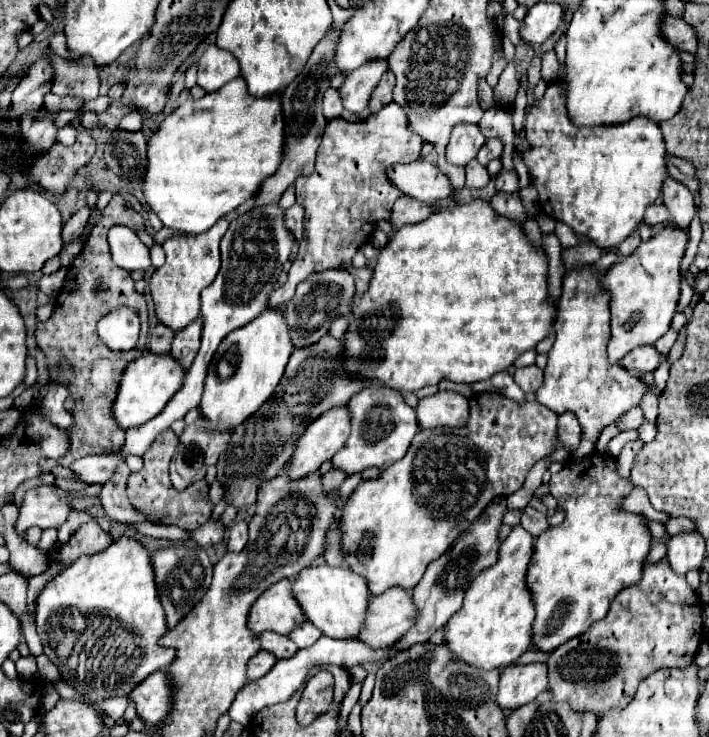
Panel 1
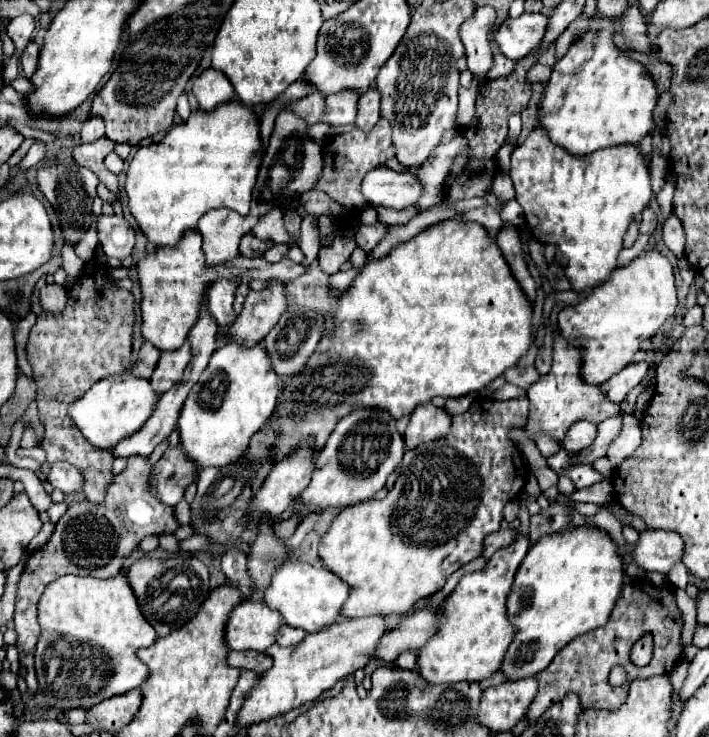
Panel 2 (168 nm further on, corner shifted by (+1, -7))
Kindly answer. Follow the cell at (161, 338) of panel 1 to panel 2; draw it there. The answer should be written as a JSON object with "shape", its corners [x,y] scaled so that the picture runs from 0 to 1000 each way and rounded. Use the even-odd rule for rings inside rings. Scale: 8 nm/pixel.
{"shape":[[[202,464],[199,475],[196,475],[196,483],[193,483],[193,491],[190,491],[190,497],[188,497],[185,505],[190,510],[196,510],[196,513],[210,516],[213,507],[216,507],[216,502],[219,502],[219,494],[221,494],[224,483],[227,483],[227,475],[216,472],[216,467],[210,467],[210,464]]]}

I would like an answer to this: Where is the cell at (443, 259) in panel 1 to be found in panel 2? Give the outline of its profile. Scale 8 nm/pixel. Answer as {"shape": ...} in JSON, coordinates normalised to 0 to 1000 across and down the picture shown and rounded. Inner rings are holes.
{"shape":[[[628,299],[619,301],[614,307],[605,307],[602,312],[597,312],[594,318],[588,318],[585,323],[560,331],[554,339],[549,339],[546,347],[535,350],[535,353],[520,353],[512,366],[504,372],[504,377],[498,380],[498,385],[492,388],[492,393],[484,396],[484,404],[478,404],[475,418],[470,423],[470,450],[458,450],[453,453],[447,478],[439,480],[439,488],[433,488],[427,505],[413,507],[410,513],[399,516],[399,529],[391,540],[391,551],[385,559],[385,583],[391,586],[391,597],[382,605],[379,621],[385,627],[396,627],[399,621],[408,621],[422,605],[425,600],[430,600],[436,592],[444,594],[441,608],[450,613],[464,589],[470,586],[470,581],[475,578],[475,573],[481,567],[487,567],[489,562],[495,562],[498,556],[506,554],[532,554],[532,556],[543,556],[549,559],[557,570],[563,570],[566,564],[577,564],[588,548],[594,545],[605,545],[614,537],[625,537],[625,540],[650,540],[659,537],[664,532],[673,532],[676,526],[687,524],[690,518],[695,518],[701,510],[707,510],[715,499],[726,497],[732,491],[732,486],[746,475],[749,469],[749,412],[740,404],[738,393],[732,391],[729,380],[721,374],[721,366],[707,345],[707,339],[701,336],[701,331],[693,331],[693,326],[687,326],[687,320],[681,320],[681,309],[673,301],[650,301],[650,299]]]}

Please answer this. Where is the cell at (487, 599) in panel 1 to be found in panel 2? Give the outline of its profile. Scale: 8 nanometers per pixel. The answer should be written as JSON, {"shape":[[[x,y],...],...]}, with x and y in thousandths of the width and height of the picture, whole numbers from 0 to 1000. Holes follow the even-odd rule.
{"shape":[[[732,727],[724,738],[704,744],[681,773],[656,779],[645,798],[628,811],[619,830],[616,858],[588,882],[588,915],[605,928],[642,928],[642,925],[678,925],[704,909],[704,896],[721,871],[721,847],[715,841],[712,814],[721,801],[724,782],[738,763],[746,733]]]}

